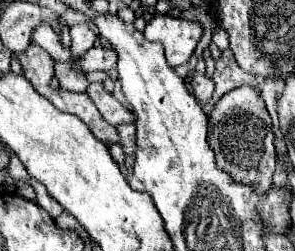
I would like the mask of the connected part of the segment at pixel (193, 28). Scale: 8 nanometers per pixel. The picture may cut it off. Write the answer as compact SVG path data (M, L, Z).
M155 16L143 30L149 42L159 42L165 48L165 58L171 68L177 68L189 60L201 38L201 26L197 22L179 20L173 16Z

